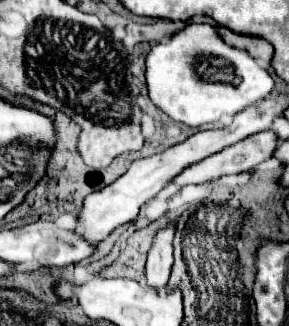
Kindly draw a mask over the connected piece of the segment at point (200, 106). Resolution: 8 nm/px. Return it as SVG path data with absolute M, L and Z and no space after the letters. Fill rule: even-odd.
M189 25L183 31L175 33L171 41L155 45L147 55L147 87L151 101L165 111L173 121L185 123L189 127L201 127L201 125L215 125L223 117L231 117L245 107L265 99L273 87L273 77L261 69L261 65L255 63L255 59L245 49L235 49L227 45L217 29L211 25ZM201 59L227 59L233 65L235 71L235 83L221 83L221 81L205 81L197 75L197 65Z

